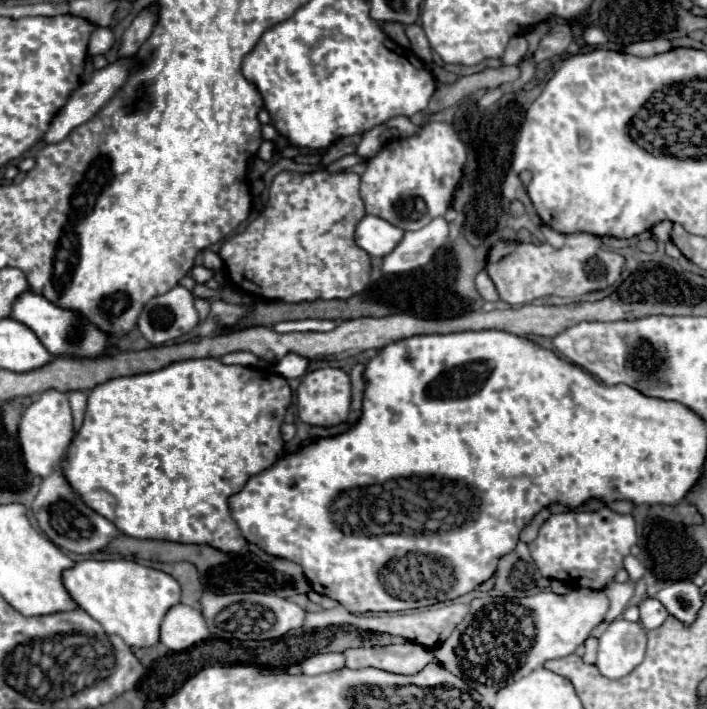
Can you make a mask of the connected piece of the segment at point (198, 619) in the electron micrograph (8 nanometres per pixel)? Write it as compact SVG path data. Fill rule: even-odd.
M178 603L166 613L162 621L160 643L172 651L182 651L204 641L208 635L210 631L202 619L202 613L194 607Z

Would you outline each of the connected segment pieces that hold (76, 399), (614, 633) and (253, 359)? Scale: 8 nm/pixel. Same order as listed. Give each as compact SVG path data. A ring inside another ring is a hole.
M72 391L72 393L68 393L68 399L70 399L72 415L74 415L74 431L78 431L82 427L82 421L84 421L88 393L86 391Z
M616 619L600 637L596 667L610 679L626 677L634 671L646 651L646 629L640 623Z
M234 351L234 353L228 353L220 359L222 363L226 365L244 365L244 367L252 367L258 363L258 357L254 353L248 353L248 351Z

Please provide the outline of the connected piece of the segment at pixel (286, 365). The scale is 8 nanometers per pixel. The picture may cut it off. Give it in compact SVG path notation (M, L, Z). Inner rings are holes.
M288 353L282 361L276 363L276 373L280 373L286 379L296 379L296 377L302 377L308 371L310 363L312 361L308 357L302 357L302 355L296 355L296 353Z

